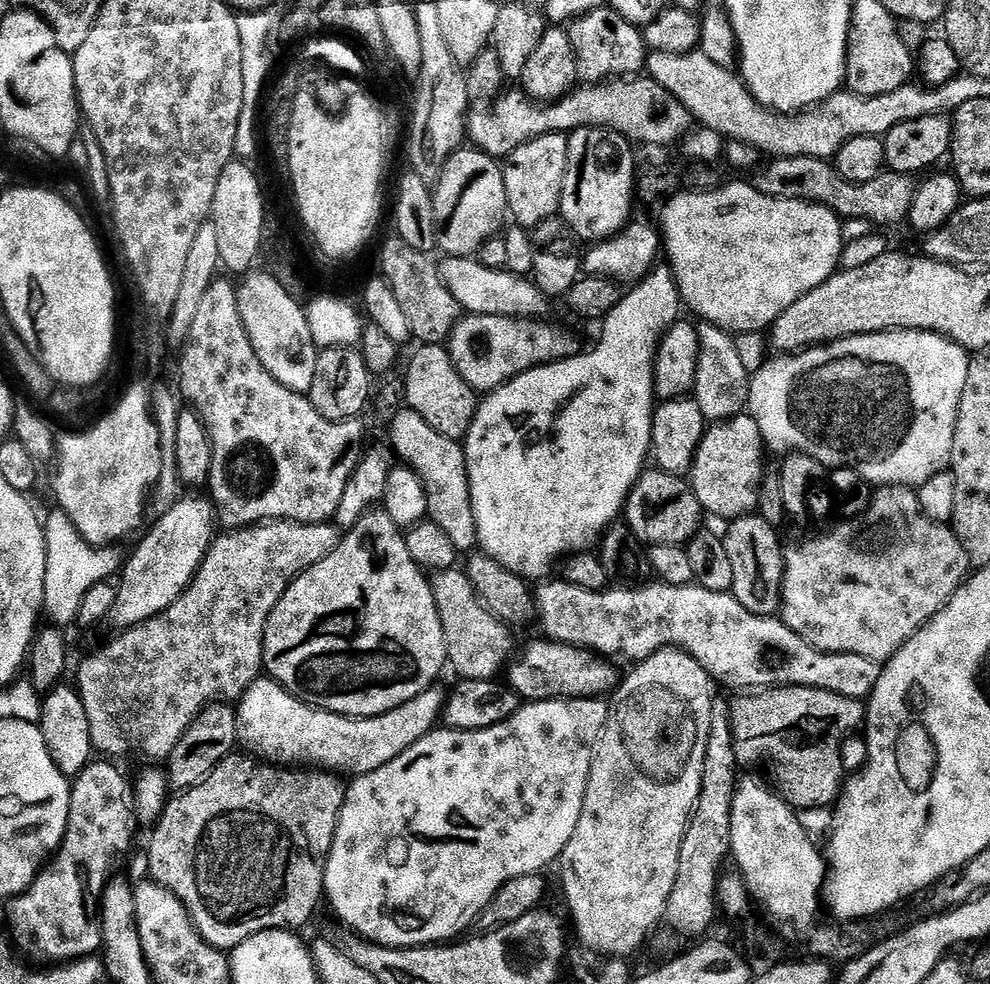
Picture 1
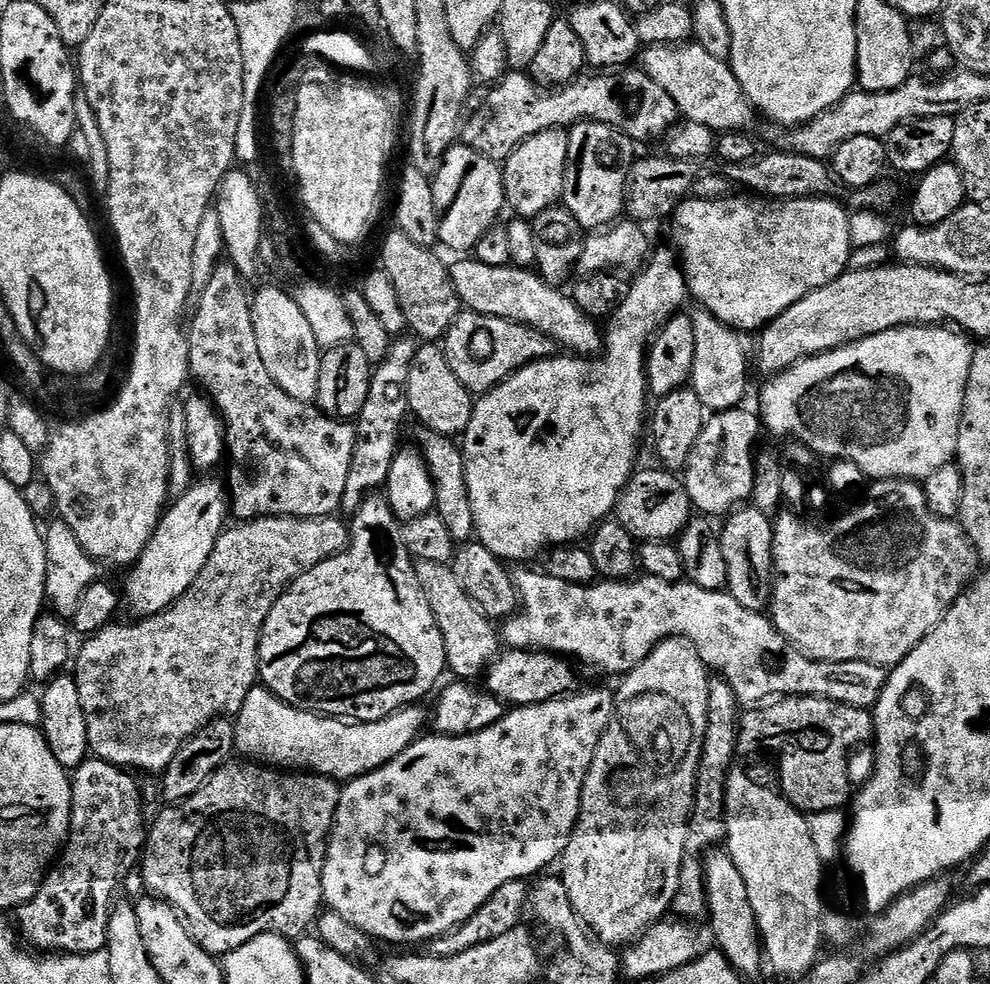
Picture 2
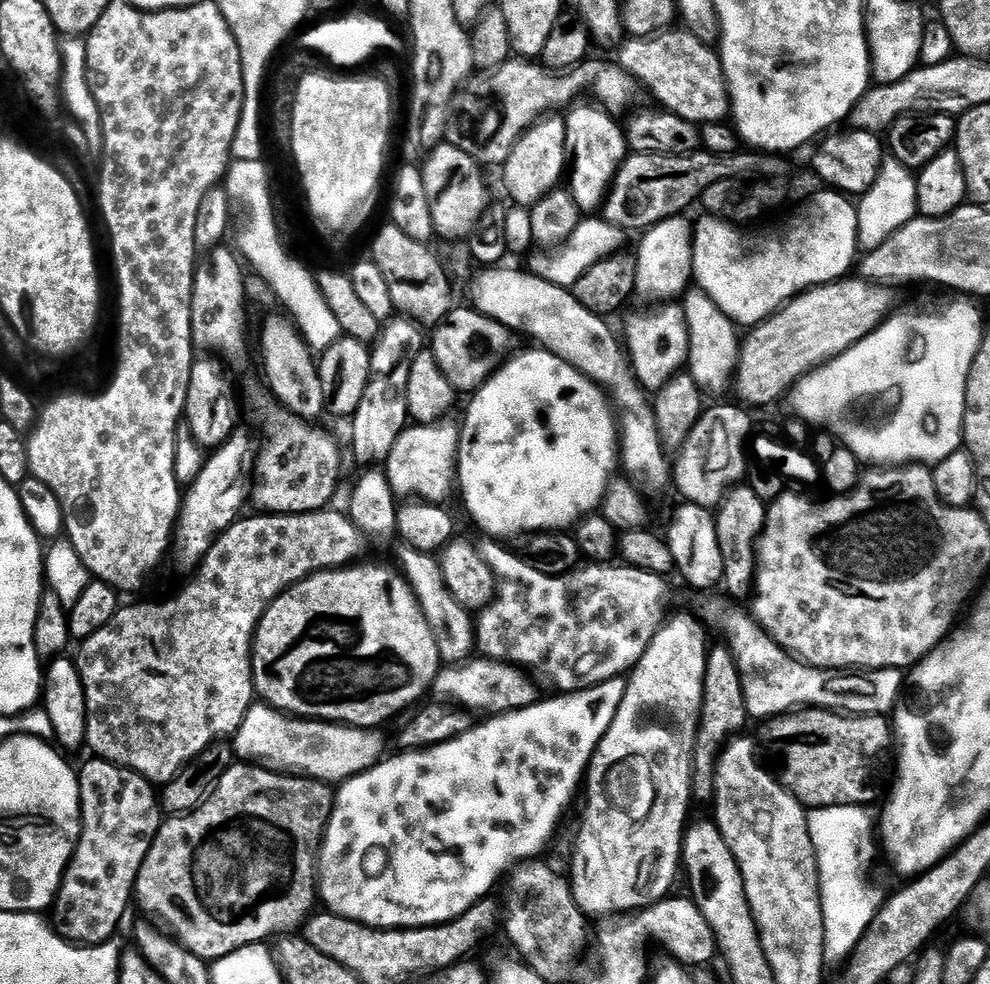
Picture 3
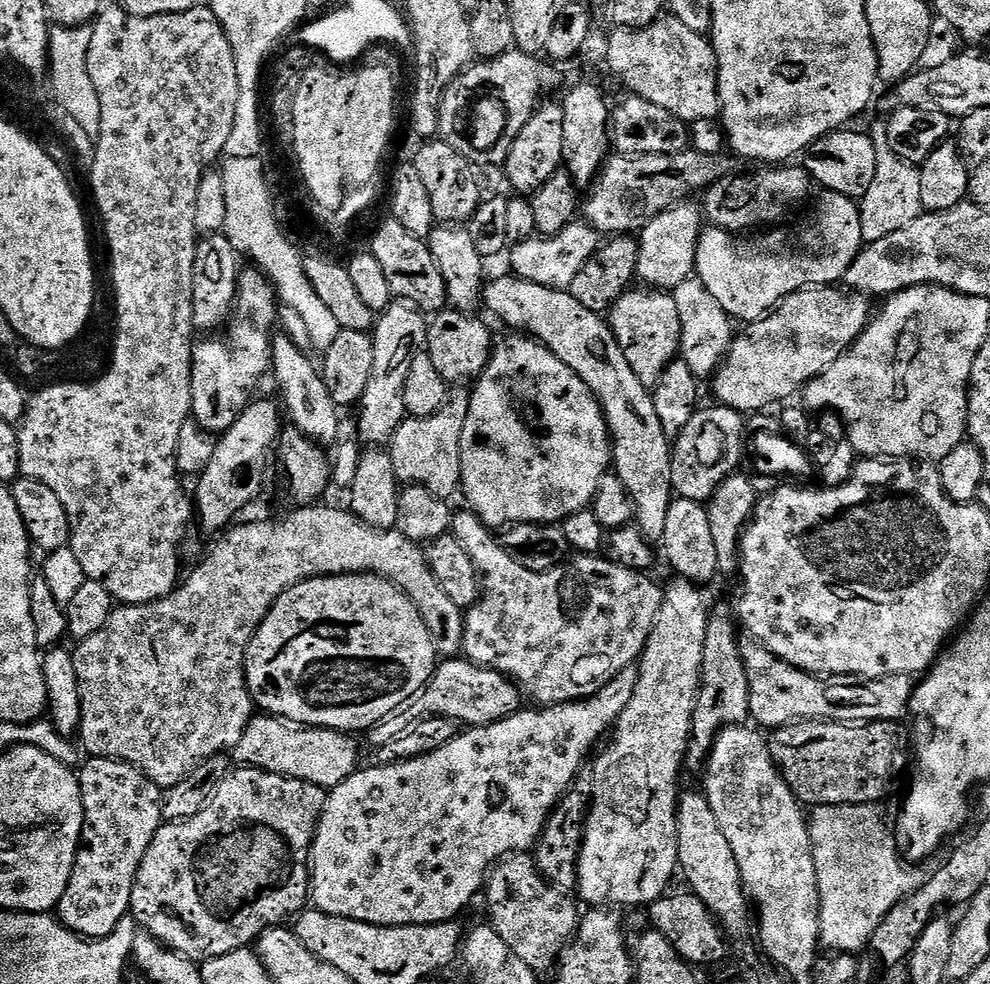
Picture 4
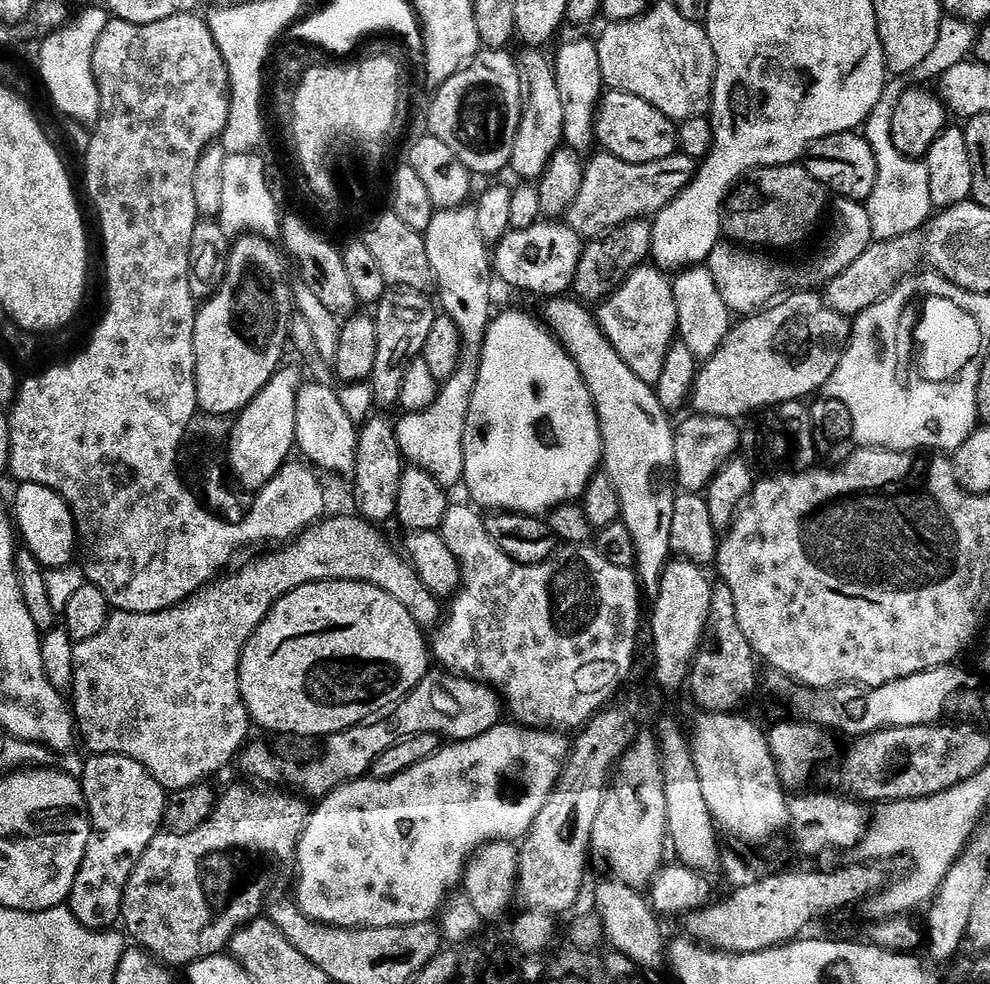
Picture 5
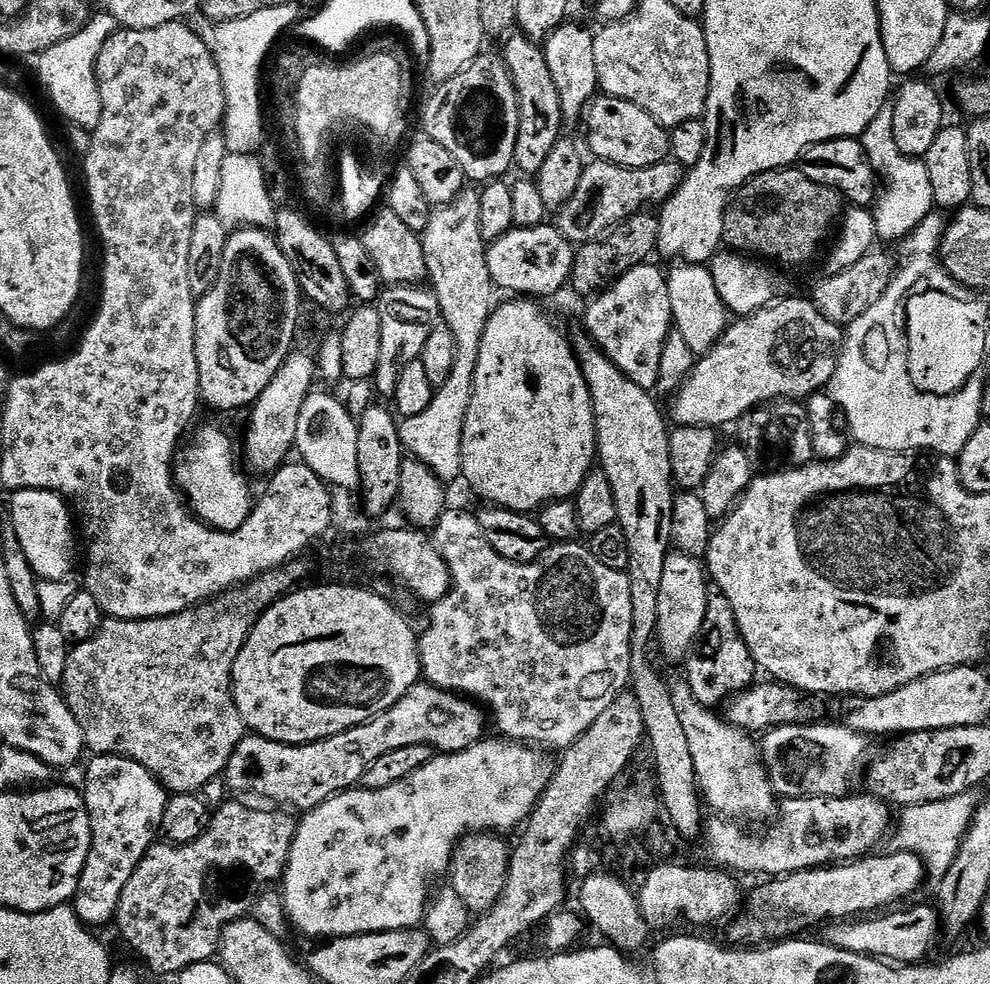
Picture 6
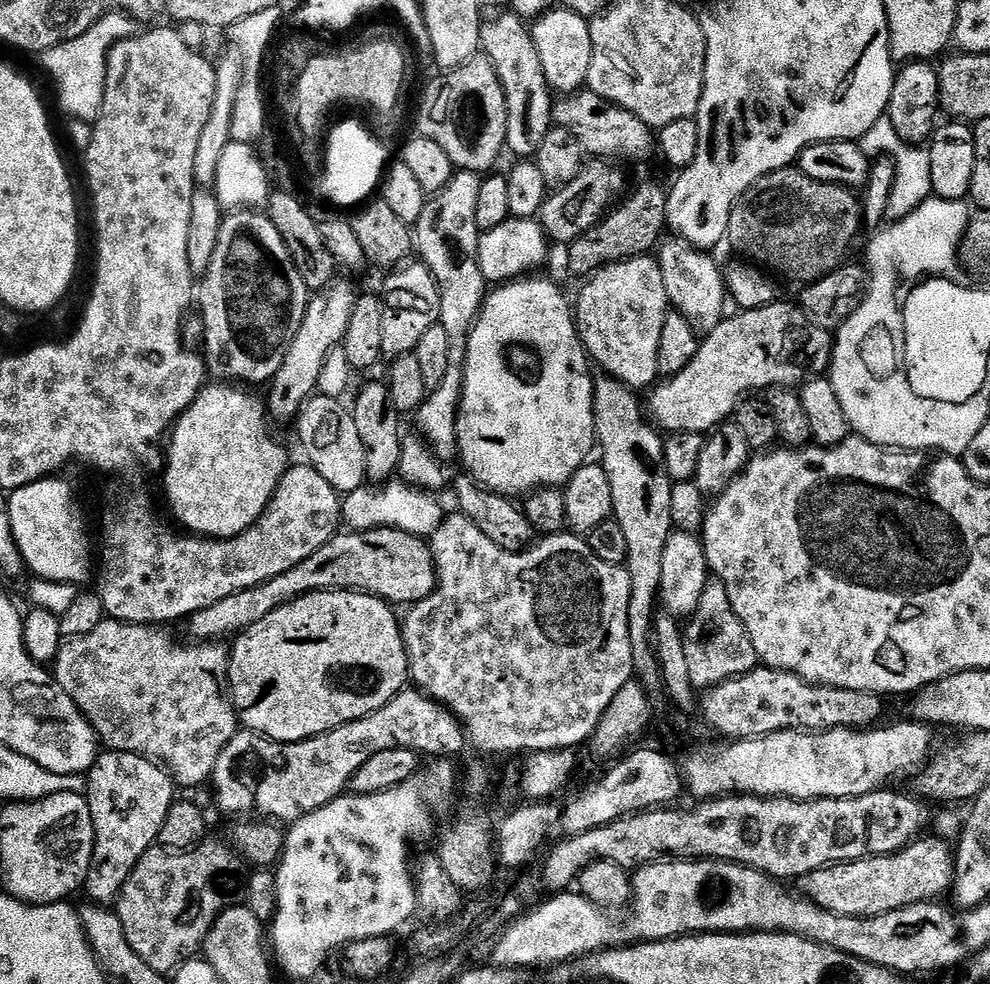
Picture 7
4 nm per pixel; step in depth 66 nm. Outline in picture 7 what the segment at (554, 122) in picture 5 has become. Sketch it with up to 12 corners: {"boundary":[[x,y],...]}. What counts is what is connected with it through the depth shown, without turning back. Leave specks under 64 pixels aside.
{"boundary":[[525,17],[480,26],[506,94],[506,145],[537,155],[554,127],[553,89]]}

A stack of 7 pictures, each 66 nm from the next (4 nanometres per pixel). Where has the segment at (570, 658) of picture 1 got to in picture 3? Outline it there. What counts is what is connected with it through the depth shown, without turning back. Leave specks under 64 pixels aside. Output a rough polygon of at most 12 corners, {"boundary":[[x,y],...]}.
{"boundary":[[469,659],[441,667],[441,701],[473,714],[529,708],[542,692],[525,669]]}

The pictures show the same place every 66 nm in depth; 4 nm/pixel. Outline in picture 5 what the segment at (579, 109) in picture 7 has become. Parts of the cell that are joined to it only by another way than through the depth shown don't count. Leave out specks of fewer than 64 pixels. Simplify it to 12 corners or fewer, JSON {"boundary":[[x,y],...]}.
{"boundary":[[608,90],[596,140],[631,164],[680,152],[677,121],[638,94]]}

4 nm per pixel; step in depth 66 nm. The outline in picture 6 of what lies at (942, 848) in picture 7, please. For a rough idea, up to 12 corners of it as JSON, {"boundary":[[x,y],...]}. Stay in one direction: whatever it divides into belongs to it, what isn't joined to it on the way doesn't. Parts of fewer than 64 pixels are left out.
{"boundary":[[899,850],[769,879],[728,928],[736,946],[879,913],[923,886]]}

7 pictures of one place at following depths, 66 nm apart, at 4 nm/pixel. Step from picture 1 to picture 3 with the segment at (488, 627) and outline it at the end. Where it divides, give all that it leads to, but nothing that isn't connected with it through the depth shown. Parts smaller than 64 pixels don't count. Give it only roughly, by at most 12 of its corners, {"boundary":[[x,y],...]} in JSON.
{"boundary":[[401,549],[399,567],[430,622],[441,661],[467,661],[473,613],[450,594],[433,553]]}

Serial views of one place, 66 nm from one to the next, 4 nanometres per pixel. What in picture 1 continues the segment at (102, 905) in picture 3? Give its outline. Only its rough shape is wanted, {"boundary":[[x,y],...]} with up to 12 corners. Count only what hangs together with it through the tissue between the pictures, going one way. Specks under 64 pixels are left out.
{"boundary":[[115,763],[71,781],[66,834],[7,901],[11,943],[63,966],[101,951],[100,898],[138,829]]}

